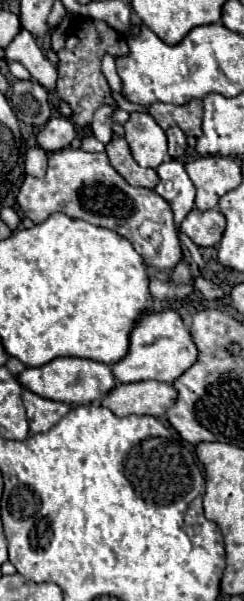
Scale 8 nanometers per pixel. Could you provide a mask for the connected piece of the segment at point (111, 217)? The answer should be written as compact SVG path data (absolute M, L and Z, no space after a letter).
M71 148L49 152L49 166L45 178L27 176L17 194L17 206L23 216L41 224L53 212L63 212L71 218L85 220L95 226L115 230L117 234L129 238L133 248L141 254L147 266L157 270L171 270L183 258L181 242L177 238L177 226L173 222L173 212L169 204L149 188L135 188L119 176L105 152L89 154Z

